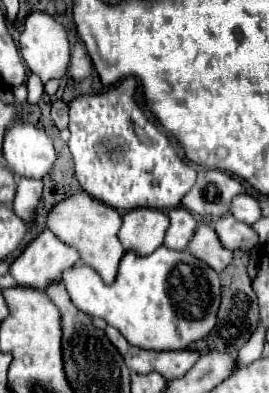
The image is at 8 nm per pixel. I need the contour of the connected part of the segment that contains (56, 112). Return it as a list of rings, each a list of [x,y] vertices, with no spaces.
[[[54,101],[52,103],[52,119],[54,119],[54,125],[60,131],[68,127],[68,105],[64,101]]]

